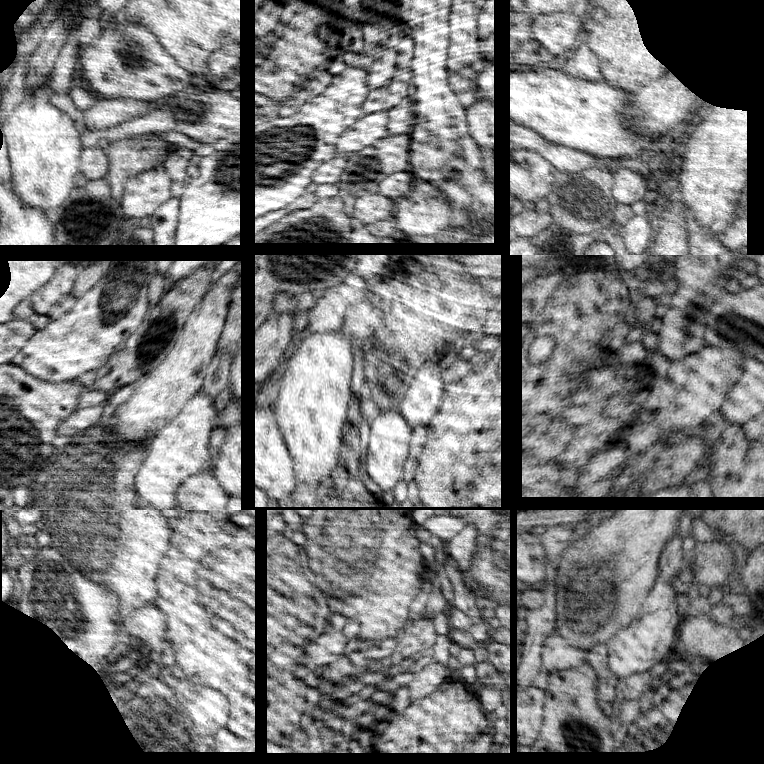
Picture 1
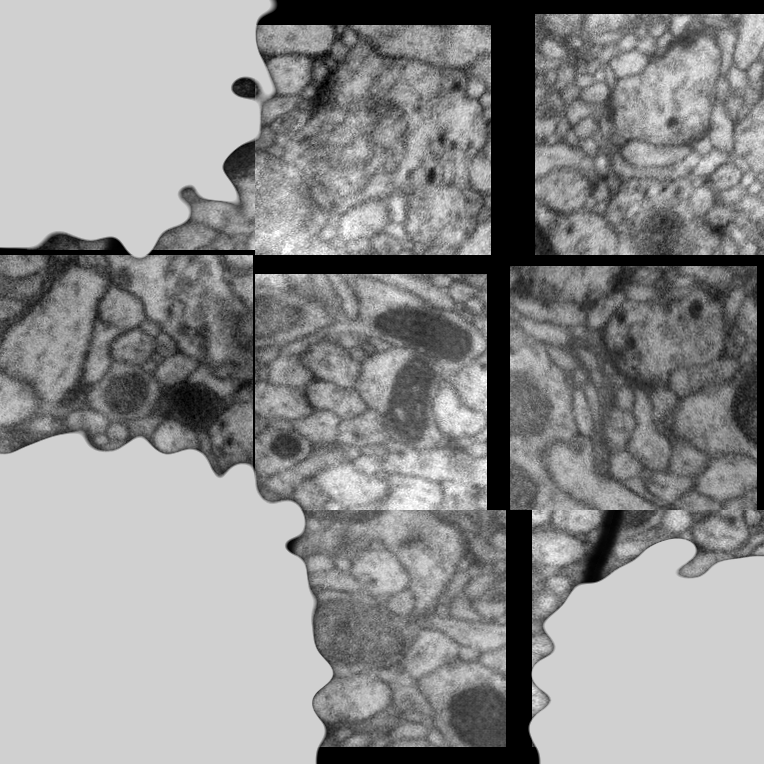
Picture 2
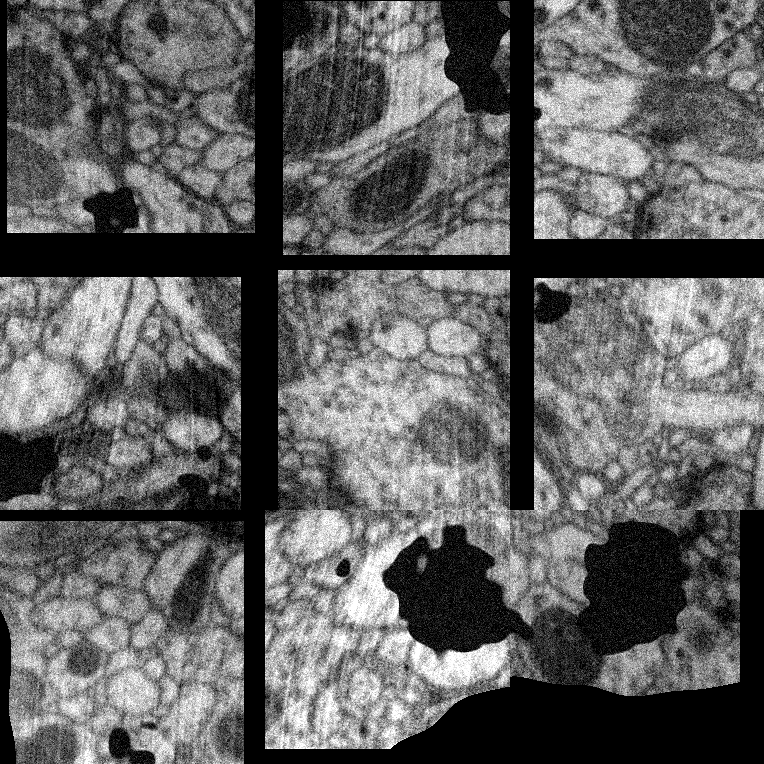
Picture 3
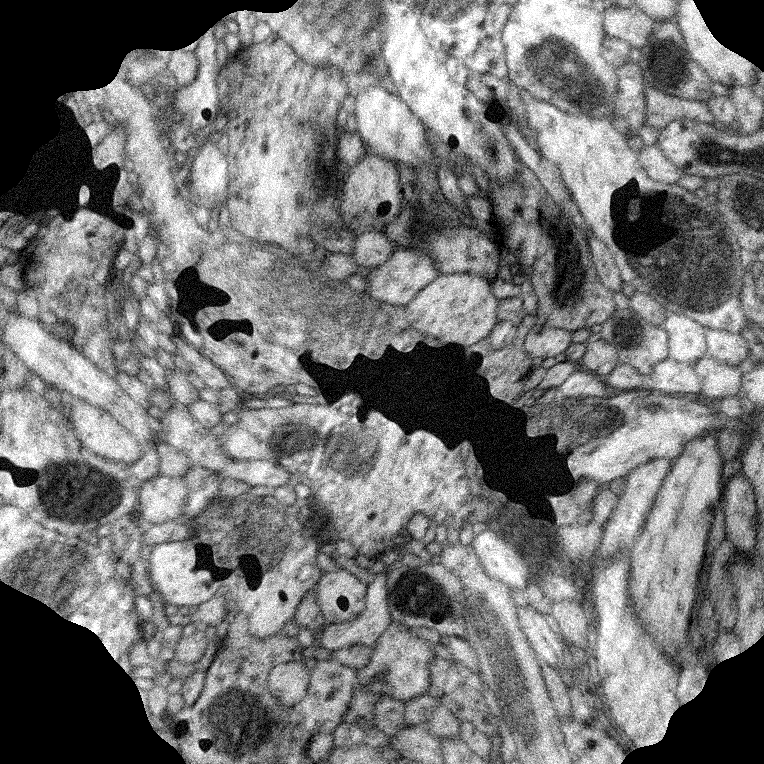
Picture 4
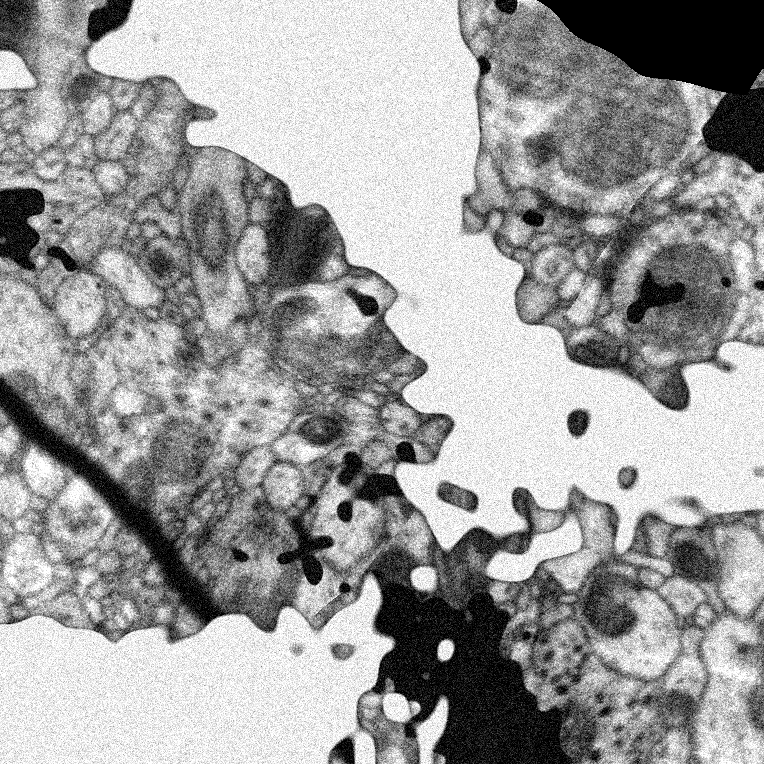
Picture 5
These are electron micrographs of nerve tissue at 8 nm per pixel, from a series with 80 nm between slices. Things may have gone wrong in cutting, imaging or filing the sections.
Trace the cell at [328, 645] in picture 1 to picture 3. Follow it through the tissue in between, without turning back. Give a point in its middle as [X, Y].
[710, 356]

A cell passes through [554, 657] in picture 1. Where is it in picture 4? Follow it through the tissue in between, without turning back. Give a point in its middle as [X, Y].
[158, 503]

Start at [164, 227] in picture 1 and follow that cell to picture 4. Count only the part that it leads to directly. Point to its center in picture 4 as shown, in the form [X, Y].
[651, 160]

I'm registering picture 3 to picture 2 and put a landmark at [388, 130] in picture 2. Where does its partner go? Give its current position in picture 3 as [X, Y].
[708, 283]

